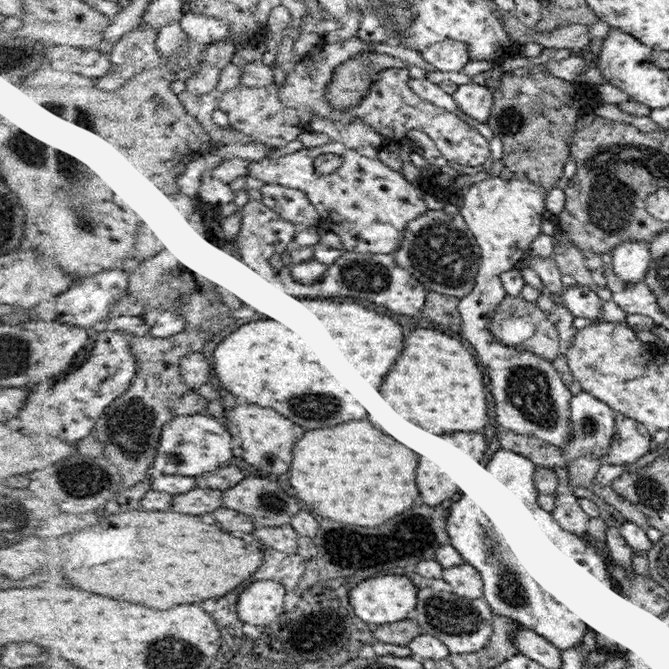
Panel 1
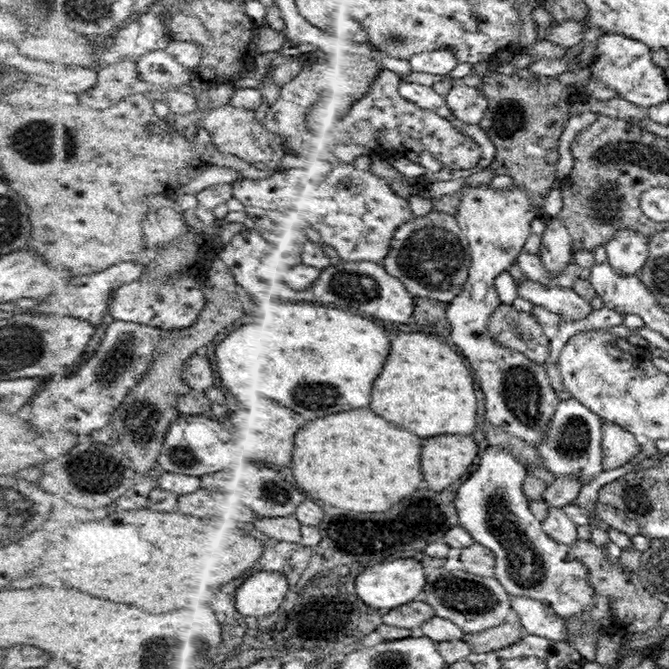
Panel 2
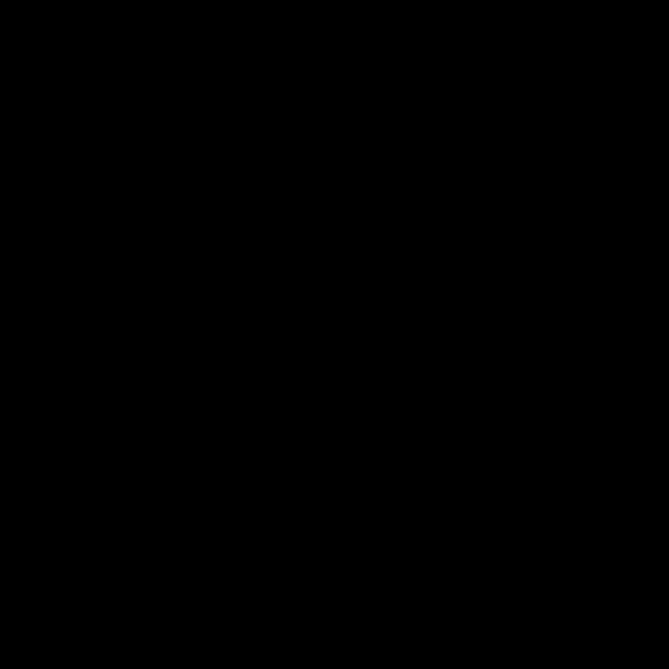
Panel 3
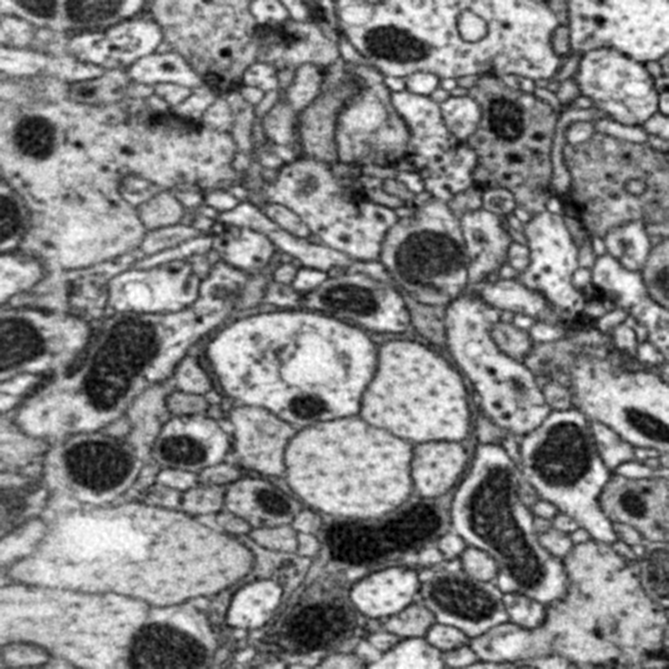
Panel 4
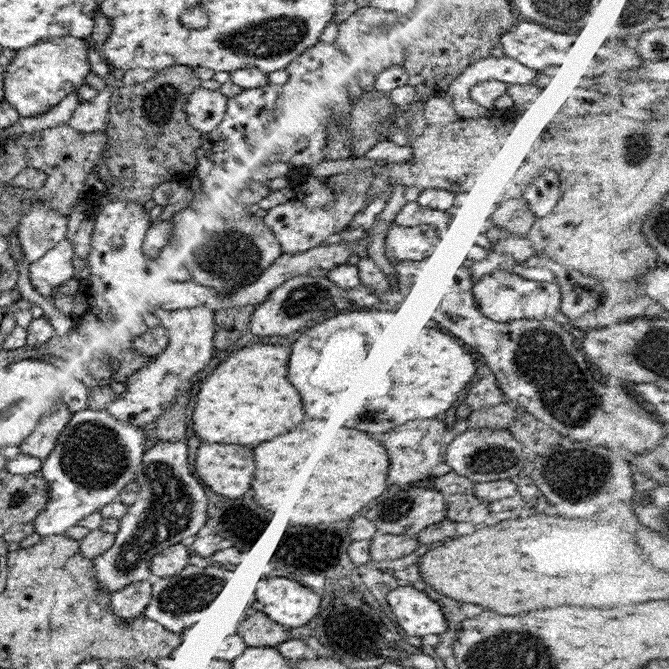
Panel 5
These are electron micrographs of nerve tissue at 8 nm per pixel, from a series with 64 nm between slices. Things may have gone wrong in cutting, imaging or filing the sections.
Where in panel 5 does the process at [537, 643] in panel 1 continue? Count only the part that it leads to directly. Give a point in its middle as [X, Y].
[127, 604]

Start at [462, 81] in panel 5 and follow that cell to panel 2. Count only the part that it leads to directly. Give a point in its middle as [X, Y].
[162, 69]

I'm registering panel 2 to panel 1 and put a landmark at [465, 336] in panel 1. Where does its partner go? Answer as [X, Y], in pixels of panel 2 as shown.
[457, 340]

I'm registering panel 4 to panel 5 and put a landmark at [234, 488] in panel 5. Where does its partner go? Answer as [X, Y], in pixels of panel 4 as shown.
[425, 487]

